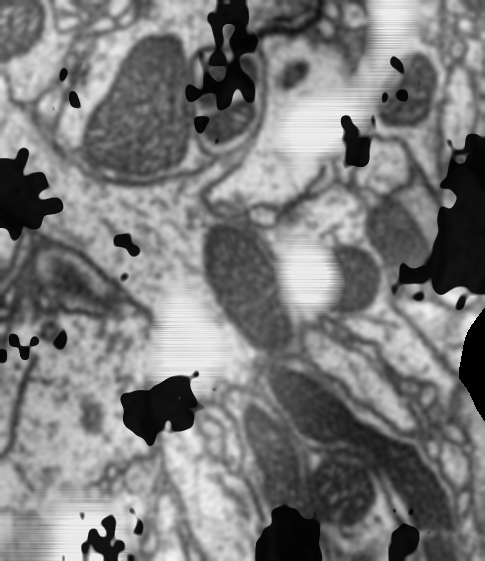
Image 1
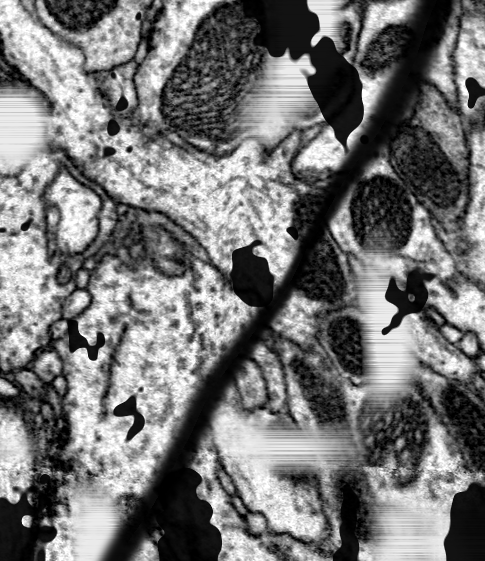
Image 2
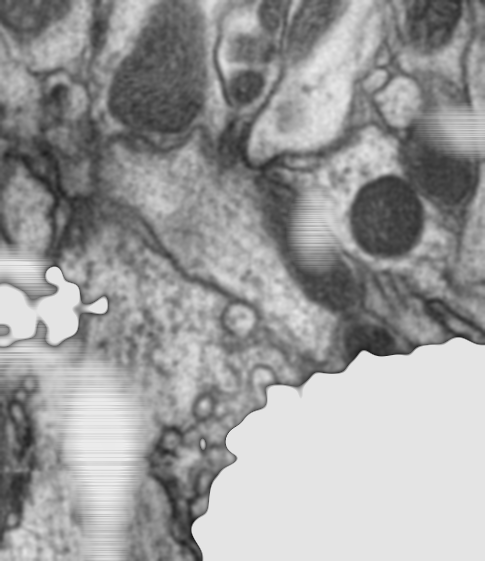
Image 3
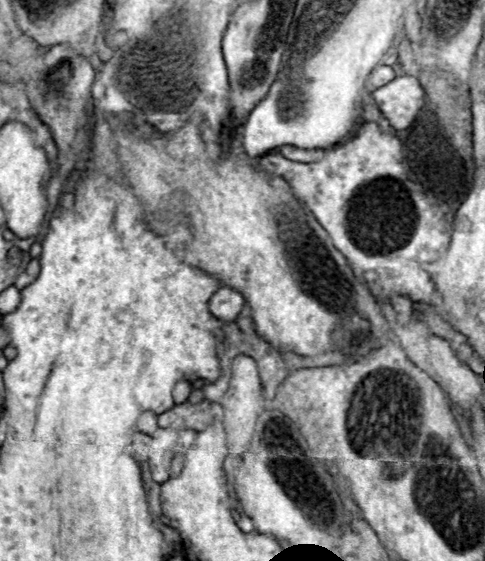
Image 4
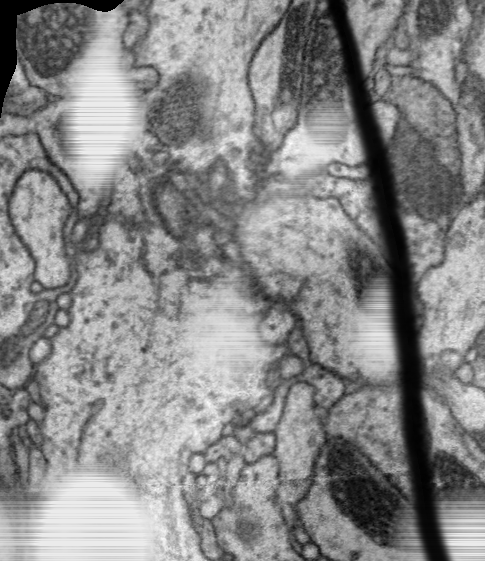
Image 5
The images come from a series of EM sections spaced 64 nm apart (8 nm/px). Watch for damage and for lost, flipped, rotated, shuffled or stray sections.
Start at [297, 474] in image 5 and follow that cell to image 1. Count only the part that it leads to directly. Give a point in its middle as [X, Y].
[213, 432]

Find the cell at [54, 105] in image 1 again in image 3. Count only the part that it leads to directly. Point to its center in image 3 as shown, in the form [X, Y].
[68, 99]

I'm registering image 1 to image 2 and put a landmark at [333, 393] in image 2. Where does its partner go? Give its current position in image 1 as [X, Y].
[289, 452]

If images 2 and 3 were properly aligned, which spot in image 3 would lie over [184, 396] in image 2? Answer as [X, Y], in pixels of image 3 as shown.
[136, 382]

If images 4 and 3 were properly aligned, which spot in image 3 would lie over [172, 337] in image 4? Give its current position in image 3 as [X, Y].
[190, 355]

